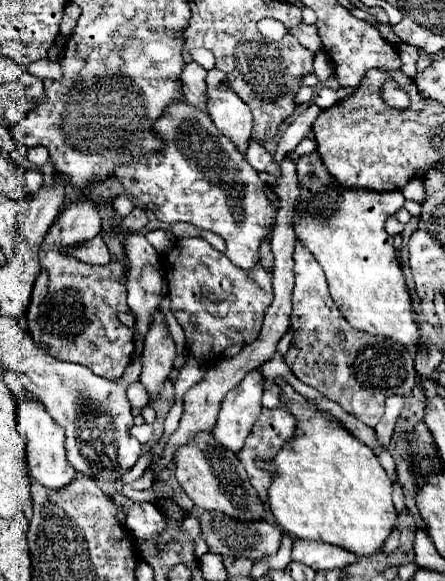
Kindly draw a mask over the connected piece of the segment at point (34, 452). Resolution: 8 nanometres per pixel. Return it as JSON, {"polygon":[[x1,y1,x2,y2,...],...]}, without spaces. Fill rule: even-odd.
{"polygon":[[22,397,16,401,16,421,18,421,18,431,24,433,26,437,26,463,32,469,32,479,40,481,42,485,50,489,60,489,62,485,68,485,74,477,76,471,70,467,66,459,66,447,64,447,64,429,56,425,56,421,48,415,42,403,38,403,34,397]]}

